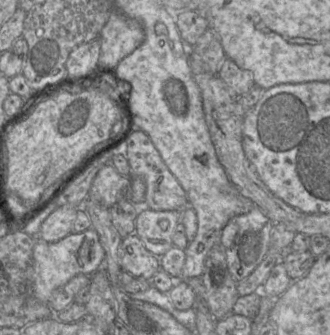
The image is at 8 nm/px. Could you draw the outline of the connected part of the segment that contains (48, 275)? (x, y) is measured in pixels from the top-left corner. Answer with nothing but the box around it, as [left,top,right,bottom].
[30,228,105,304]

